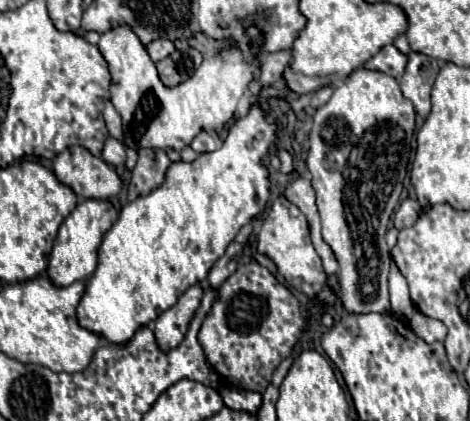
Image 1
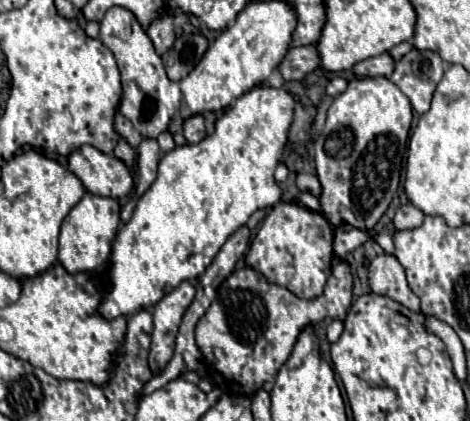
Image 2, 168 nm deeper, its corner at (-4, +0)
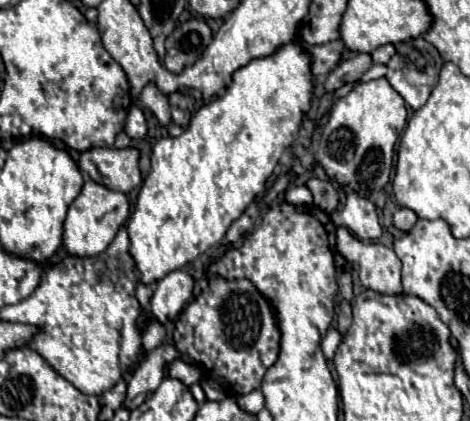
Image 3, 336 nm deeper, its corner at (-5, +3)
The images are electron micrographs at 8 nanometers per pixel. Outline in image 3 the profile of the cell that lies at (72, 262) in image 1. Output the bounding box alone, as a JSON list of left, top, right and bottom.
[63,180,129,256]

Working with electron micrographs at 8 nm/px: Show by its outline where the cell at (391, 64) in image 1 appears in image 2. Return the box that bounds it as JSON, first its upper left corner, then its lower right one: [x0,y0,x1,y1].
[352,53,396,77]

